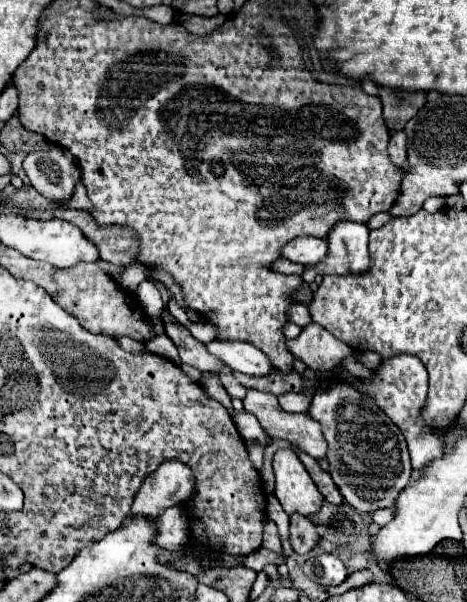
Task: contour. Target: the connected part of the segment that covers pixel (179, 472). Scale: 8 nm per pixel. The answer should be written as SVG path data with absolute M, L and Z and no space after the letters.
M166 462L142 482L128 516L144 516L146 520L156 520L166 508L188 500L192 490L192 470L180 462Z

